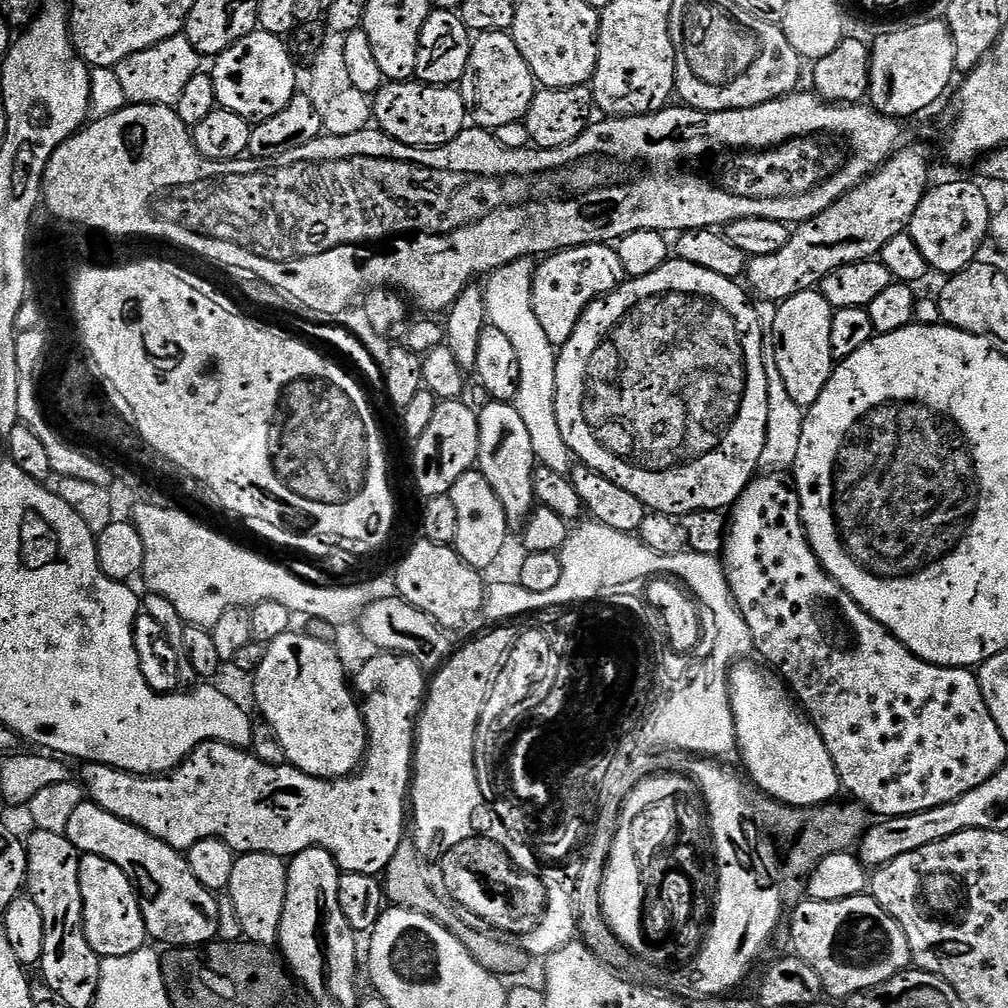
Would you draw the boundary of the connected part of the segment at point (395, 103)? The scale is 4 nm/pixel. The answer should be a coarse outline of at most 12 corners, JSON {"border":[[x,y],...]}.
{"border":[[388,82],[379,131],[415,148],[449,144],[470,117],[459,87]]}

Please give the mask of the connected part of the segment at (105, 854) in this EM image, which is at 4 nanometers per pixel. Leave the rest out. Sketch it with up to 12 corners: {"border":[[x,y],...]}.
{"border":[[85,802],[64,835],[136,885],[164,946],[217,939],[220,904],[185,853]]}

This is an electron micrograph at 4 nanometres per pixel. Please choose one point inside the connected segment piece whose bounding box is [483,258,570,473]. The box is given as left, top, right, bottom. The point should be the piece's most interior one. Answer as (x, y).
(508, 293)

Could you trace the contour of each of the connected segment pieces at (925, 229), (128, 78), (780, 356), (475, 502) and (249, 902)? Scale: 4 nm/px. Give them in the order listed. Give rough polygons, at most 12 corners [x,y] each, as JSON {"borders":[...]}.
{"borders":[[[968,180],[929,187],[907,231],[933,273],[989,239],[993,209]],[[182,34],[115,67],[128,104],[174,106],[202,58]],[[818,290],[779,301],[778,373],[807,410],[834,361],[834,309]],[[478,470],[450,495],[456,553],[485,570],[510,531],[494,486]],[[237,855],[226,896],[243,939],[275,945],[288,865]]]}

